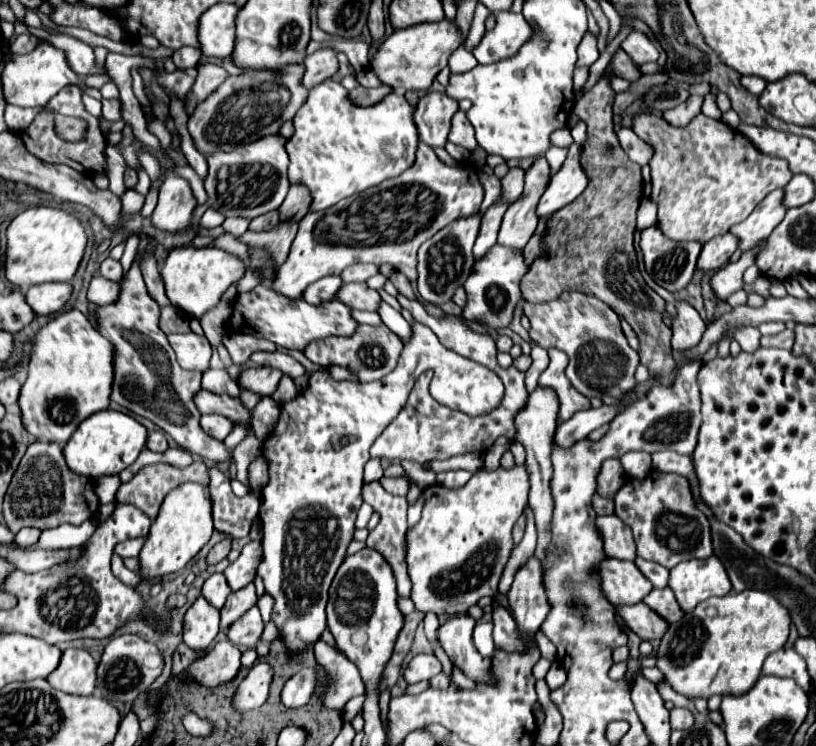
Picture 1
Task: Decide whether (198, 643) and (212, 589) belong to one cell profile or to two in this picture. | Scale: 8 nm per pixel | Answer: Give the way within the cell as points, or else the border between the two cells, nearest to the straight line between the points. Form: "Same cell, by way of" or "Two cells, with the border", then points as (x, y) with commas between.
Two cells, with the border (202, 595), (202, 597), (209, 604), (211, 604), (211, 606), (214, 606), (215, 608), (217, 608), (217, 610), (220, 611)

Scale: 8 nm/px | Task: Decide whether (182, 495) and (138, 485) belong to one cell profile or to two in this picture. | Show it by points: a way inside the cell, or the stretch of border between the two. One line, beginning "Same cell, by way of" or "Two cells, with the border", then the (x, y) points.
Two cells, with the border (152, 521), (157, 517), (165, 496), (171, 490), (177, 488), (177, 486), (188, 481), (195, 481), (200, 485), (208, 487)

